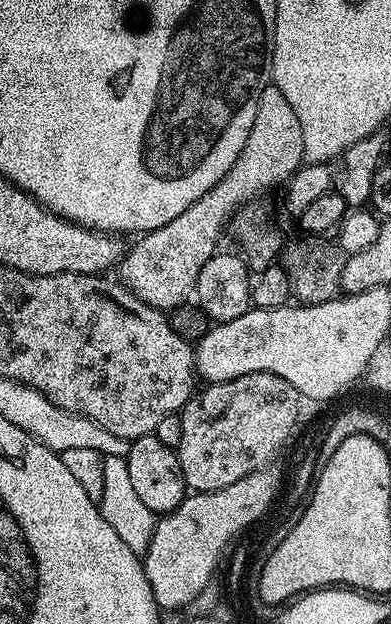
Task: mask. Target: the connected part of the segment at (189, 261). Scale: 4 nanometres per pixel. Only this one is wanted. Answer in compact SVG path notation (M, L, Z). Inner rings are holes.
M269 83L265 91L261 91L257 115L253 119L253 127L249 127L249 139L245 139L245 147L241 147L241 155L237 155L234 167L209 191L205 191L193 207L181 211L177 219L165 223L165 227L154 229L152 233L142 234L136 240L139 242L124 252L117 265L118 276L130 293L154 309L170 311L178 305L188 304L195 291L197 275L201 275L201 267L215 256L215 244L223 229L225 233L231 218L250 201L262 198L262 193L280 184L279 189L303 164L301 122L297 119L297 111L289 107L289 99L281 95L279 88Z

